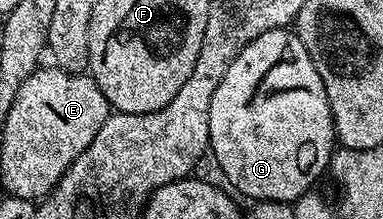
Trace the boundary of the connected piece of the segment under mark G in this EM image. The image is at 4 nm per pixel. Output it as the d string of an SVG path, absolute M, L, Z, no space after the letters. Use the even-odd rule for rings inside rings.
M276 28L259 34L227 66L223 82L219 82L211 97L209 152L229 179L228 187L238 188L253 202L296 202L314 187L313 183L324 172L326 175L330 171L336 144L331 102L327 102L323 78L319 78L319 70L315 70L315 62L311 62L311 54L307 54L296 31Z

